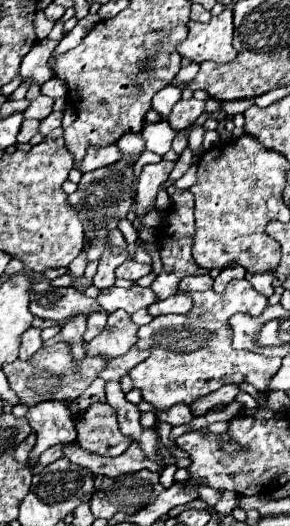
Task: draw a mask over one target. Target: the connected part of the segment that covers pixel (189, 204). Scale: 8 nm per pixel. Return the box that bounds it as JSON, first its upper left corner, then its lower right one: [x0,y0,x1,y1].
[151,186,207,300]

